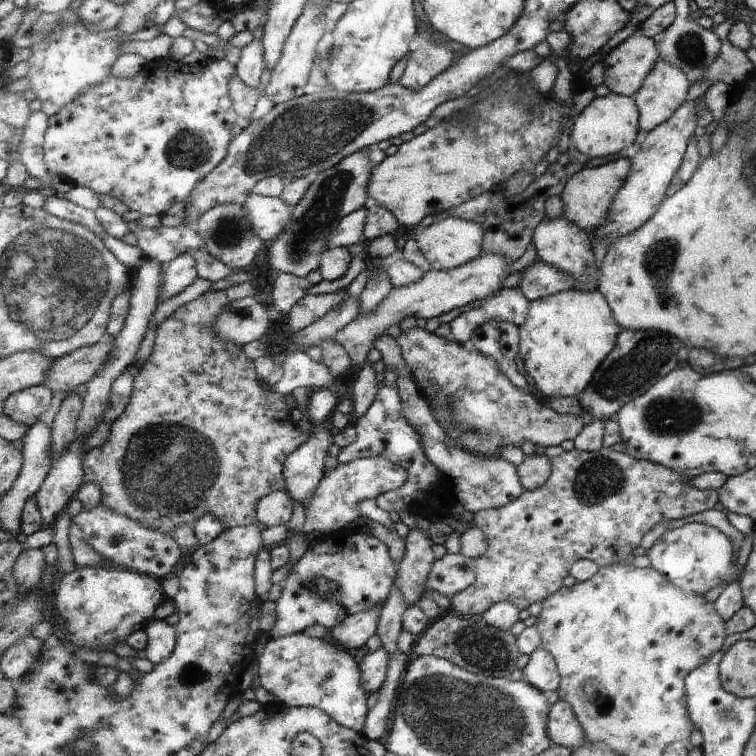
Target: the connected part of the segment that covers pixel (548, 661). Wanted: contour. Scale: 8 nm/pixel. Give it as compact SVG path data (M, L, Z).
M539 648L530 656L529 662L522 672L523 680L546 694L551 691L557 692L561 684L557 662L555 662L553 655L543 648Z

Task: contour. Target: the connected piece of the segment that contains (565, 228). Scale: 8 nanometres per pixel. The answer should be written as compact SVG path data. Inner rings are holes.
M561 216L561 218L546 218L537 226L533 240L537 258L557 266L559 270L571 272L571 276L575 278L577 290L583 290L583 292L598 290L602 276L602 267L595 260L588 231L583 230L575 222L565 218L565 216Z

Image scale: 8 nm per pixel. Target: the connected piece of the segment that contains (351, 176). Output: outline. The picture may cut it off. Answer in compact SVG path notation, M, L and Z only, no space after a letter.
M371 148L359 150L344 158L333 168L325 169L313 177L305 196L294 209L290 224L273 242L268 243L270 276L289 273L306 278L309 272L320 270L320 256L329 249L328 238L337 231L337 225L346 216L368 206L368 190L377 164L371 160Z

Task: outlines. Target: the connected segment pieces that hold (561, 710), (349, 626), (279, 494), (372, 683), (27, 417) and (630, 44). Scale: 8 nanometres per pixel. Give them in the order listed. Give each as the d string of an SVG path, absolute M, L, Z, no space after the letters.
M558 700L551 705L547 730L556 745L577 749L579 746L587 744L585 730L576 716L577 714L569 702Z
M375 606L371 610L353 614L345 618L339 626L332 629L329 640L343 650L357 650L367 644L367 640L377 632L379 626L379 616L381 616L383 606Z
M286 490L275 491L258 502L258 520L262 527L288 525L295 512L295 501Z
M380 647L361 661L361 684L369 696L374 692L380 692L385 684L389 668L389 654L385 648Z
M45 384L15 392L4 401L4 414L19 424L35 426L40 420L48 417L52 408L51 402L55 398L53 393Z
M641 32L617 45L602 64L603 83L616 93L635 97L659 60L658 45Z

